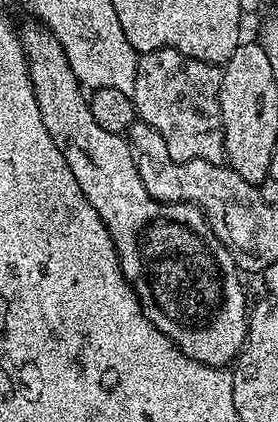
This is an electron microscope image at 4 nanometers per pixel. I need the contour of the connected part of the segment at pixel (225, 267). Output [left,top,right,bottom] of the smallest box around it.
[22,29,248,368]

